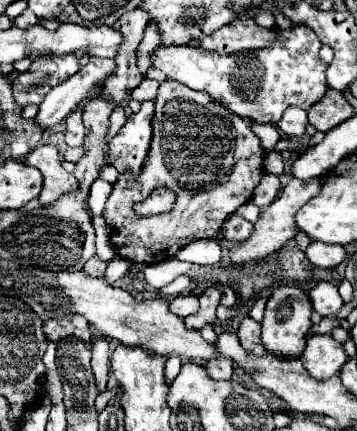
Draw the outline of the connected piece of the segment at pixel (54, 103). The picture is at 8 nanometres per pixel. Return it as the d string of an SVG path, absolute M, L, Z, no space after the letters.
M89 58L89 62L63 84L51 88L45 100L39 104L39 114L35 120L43 128L51 128L67 118L79 104L89 100L89 92L95 86L103 86L107 76L117 68L113 58Z

